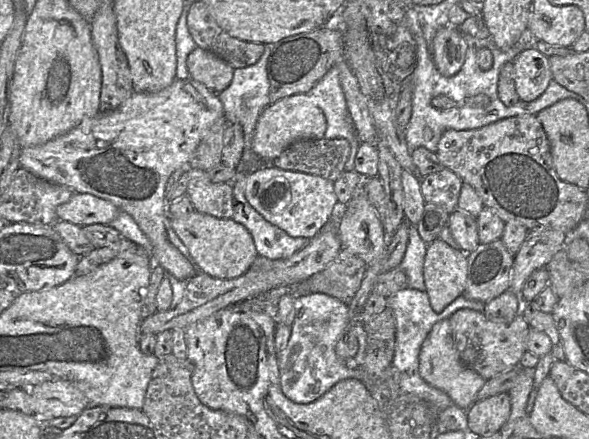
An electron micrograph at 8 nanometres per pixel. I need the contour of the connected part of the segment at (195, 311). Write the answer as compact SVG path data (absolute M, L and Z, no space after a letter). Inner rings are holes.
M329 220L302 250L295 252L288 258L269 259L257 256L244 274L232 279L218 279L206 273L197 272L195 276L187 280L184 295L174 309L157 311L141 321L139 336L149 333L157 335L165 330L175 328L186 329L189 325L205 319L227 306L277 287L297 285L311 275L324 270L336 258L341 249L338 229L336 229L335 223L331 223L331 220Z

